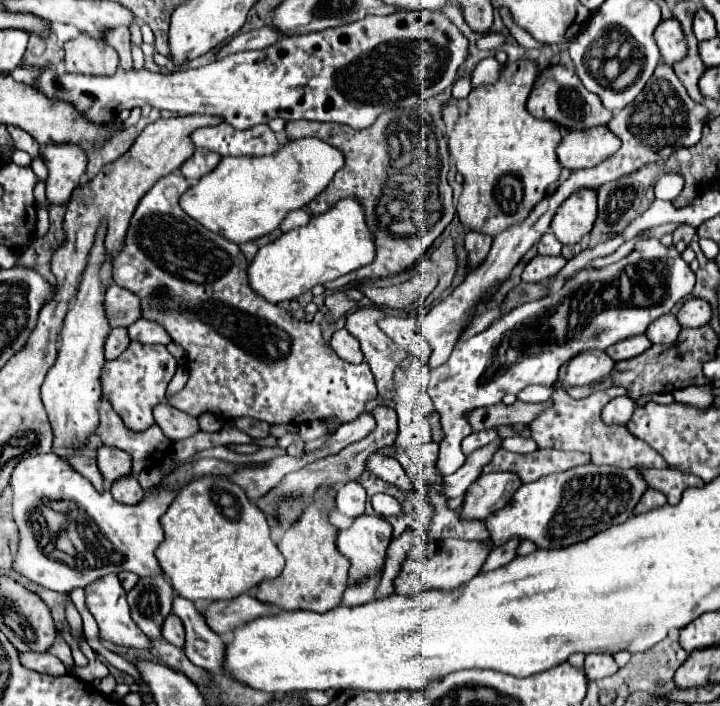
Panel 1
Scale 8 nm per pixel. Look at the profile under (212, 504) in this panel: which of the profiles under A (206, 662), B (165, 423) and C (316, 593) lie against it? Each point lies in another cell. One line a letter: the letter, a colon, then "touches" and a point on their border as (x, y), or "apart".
A: touches (186, 598)
B: apart
C: touches (282, 568)

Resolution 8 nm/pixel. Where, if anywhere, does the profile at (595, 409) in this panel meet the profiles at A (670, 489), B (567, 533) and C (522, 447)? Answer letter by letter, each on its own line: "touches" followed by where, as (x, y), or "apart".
A: touches (655, 468)
B: touches (615, 466)
C: touches (534, 441)

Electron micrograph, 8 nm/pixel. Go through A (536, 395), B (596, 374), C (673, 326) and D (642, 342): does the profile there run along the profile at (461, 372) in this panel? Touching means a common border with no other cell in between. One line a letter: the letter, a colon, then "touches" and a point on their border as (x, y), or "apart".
A: touches (535, 384)
B: touches (578, 354)
C: touches (655, 319)
D: touches (625, 338)

